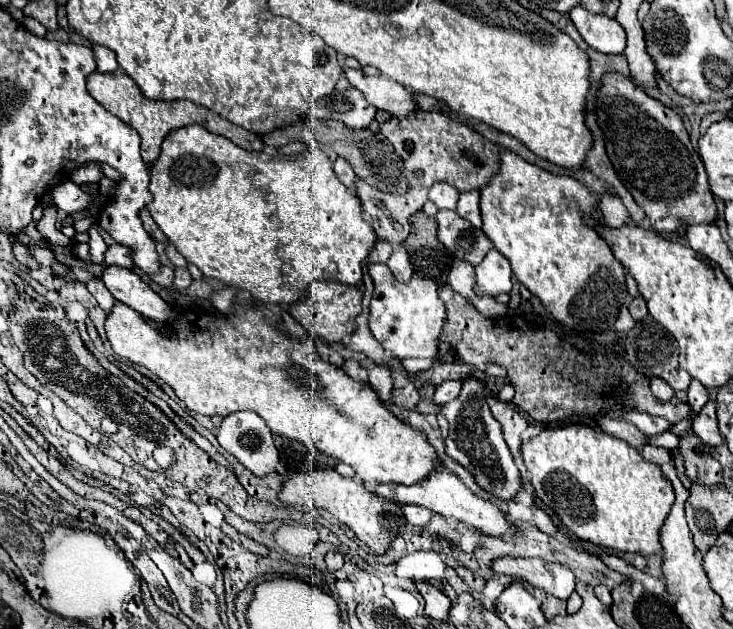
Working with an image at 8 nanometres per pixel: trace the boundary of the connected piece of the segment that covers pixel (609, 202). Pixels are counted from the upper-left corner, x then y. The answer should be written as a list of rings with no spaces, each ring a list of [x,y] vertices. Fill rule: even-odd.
[[[612,192],[600,194],[596,206],[598,206],[598,210],[600,210],[600,214],[602,214],[602,218],[606,220],[608,226],[620,228],[620,226],[624,226],[626,222],[630,222],[630,216],[628,216],[624,204],[622,204],[620,198],[618,198],[616,194],[612,194]]]

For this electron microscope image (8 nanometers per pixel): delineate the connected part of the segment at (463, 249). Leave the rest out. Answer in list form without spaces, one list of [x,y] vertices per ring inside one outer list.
[[[440,210],[436,214],[438,222],[438,240],[460,260],[470,262],[472,266],[480,264],[482,258],[494,248],[486,234],[452,210]]]

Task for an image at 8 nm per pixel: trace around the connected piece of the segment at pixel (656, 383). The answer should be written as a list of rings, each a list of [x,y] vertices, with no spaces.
[[[648,378],[650,382],[650,388],[652,388],[652,394],[654,398],[658,398],[660,402],[668,402],[676,392],[670,390],[670,386],[666,386],[666,382],[662,382],[660,378]]]

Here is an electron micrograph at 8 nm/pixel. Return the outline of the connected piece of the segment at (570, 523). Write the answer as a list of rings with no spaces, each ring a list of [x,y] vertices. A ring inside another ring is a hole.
[[[566,424],[542,430],[526,444],[522,444],[522,458],[524,466],[528,468],[530,484],[534,486],[536,496],[560,516],[562,524],[574,536],[616,552],[630,552],[642,556],[662,552],[660,528],[666,514],[672,510],[674,490],[666,476],[662,474],[660,466],[646,462],[636,448],[592,426]]]

